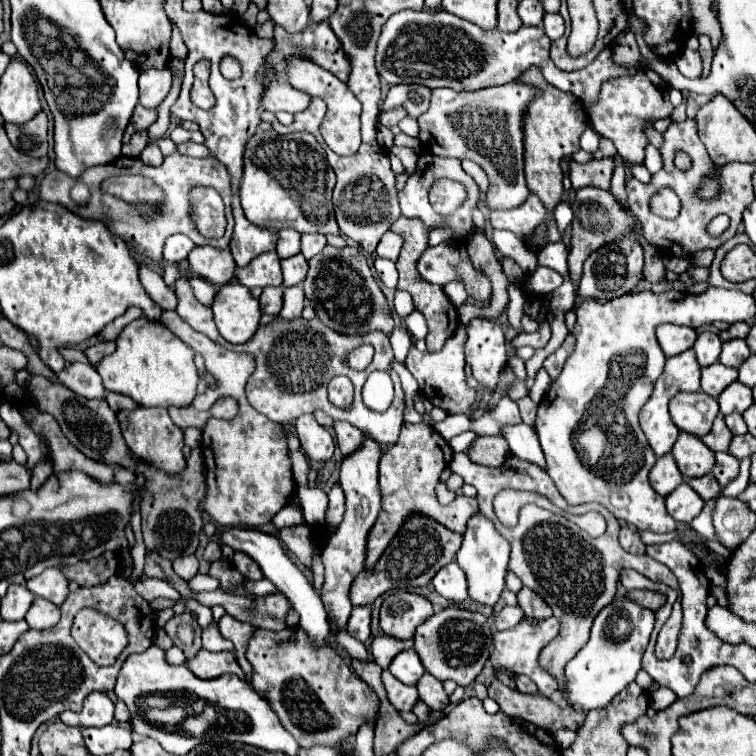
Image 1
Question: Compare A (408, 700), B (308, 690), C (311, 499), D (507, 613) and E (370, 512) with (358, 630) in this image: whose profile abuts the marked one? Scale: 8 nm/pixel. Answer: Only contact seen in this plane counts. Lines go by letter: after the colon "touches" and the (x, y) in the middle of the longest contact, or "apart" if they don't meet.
A: apart
B: apart
C: apart
D: apart
E: touches (348, 616)

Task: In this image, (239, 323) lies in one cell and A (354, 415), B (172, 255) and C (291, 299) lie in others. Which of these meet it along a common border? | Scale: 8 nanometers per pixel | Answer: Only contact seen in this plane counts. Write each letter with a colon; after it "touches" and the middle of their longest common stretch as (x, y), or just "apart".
A: touches (224, 337)
B: apart
C: apart

